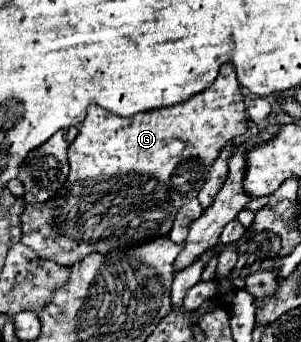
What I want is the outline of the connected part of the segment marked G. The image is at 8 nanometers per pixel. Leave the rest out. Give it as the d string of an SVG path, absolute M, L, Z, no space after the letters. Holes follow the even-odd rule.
M231 63L221 67L219 77L209 89L177 107L147 111L133 117L119 117L101 107L89 107L75 141L67 149L69 175L55 197L35 205L35 223L23 223L23 243L33 243L41 259L51 259L57 265L73 265L93 251L105 255L113 249L137 247L169 235L179 207L197 195L205 169L217 157L217 151L221 151L229 139L245 131L247 115L243 95ZM41 213L49 213L49 231L41 221Z

